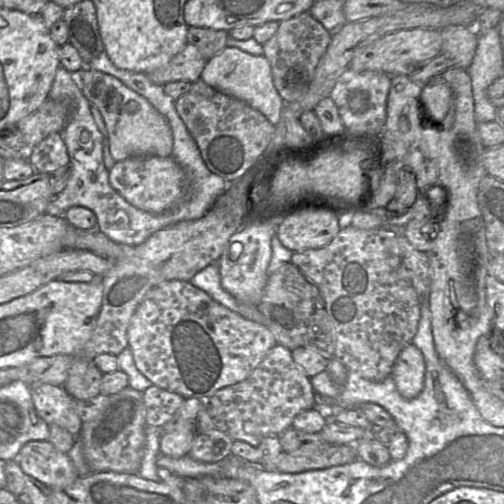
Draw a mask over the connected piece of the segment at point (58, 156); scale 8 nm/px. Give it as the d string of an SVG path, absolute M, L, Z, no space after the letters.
M52 133L25 156L36 172L52 174L61 167L69 165L69 155L60 133Z

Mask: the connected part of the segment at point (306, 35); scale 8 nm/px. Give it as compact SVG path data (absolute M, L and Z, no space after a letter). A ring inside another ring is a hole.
M303 12L280 21L276 33L262 44L264 56L271 66L274 86L286 104L297 101L307 92L331 35L309 12Z

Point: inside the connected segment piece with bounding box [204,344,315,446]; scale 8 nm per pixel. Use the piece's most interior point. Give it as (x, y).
(264, 404)

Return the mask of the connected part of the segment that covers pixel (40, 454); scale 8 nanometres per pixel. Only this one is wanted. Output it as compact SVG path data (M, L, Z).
M30 441L20 450L17 462L22 471L50 488L58 490L77 478L76 468L67 455L48 441Z

